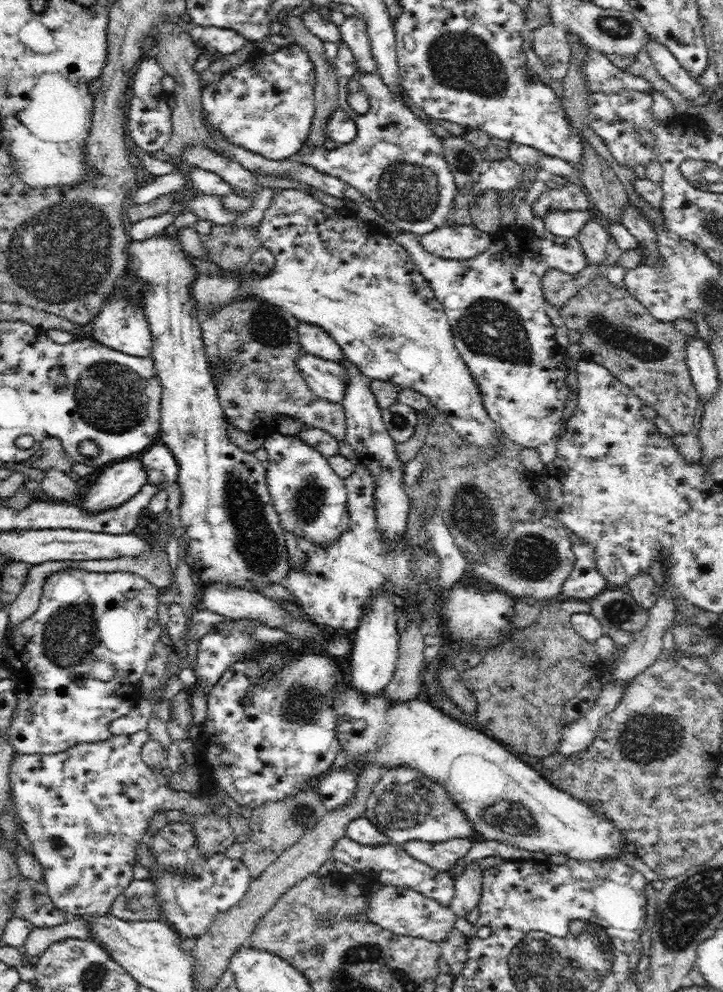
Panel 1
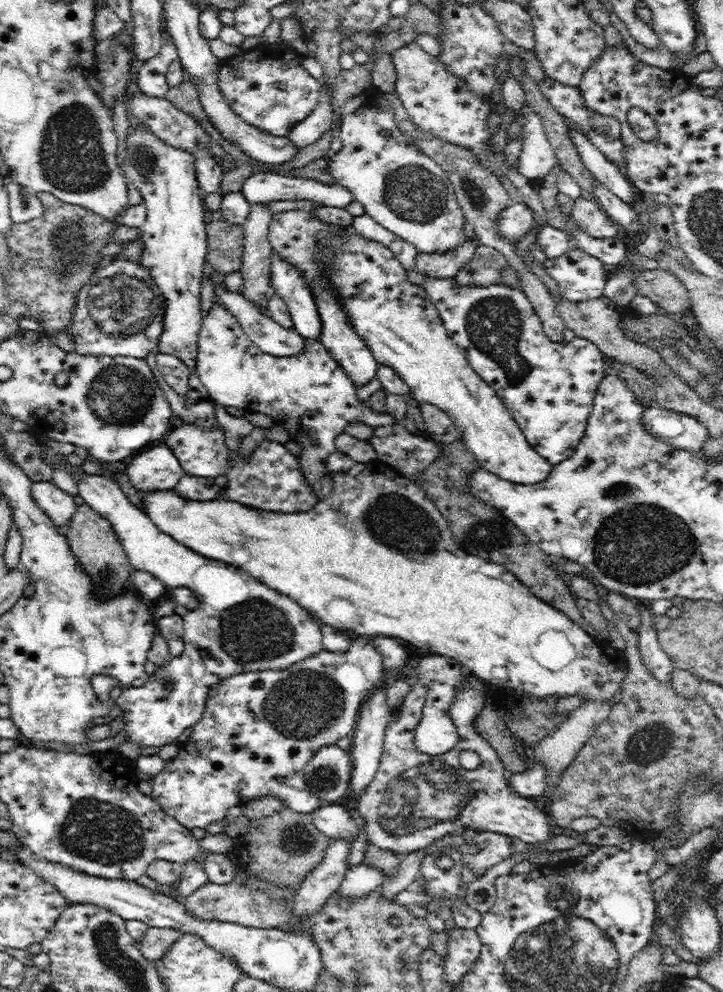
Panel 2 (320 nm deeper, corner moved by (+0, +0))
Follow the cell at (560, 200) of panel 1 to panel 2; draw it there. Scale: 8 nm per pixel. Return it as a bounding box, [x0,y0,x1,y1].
[498,203,534,243]

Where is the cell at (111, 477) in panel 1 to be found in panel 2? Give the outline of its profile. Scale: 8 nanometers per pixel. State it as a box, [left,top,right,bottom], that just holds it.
[126,443,186,491]

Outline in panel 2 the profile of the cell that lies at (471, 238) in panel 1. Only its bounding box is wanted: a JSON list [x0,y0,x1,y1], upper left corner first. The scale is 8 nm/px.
[415,239,477,278]

